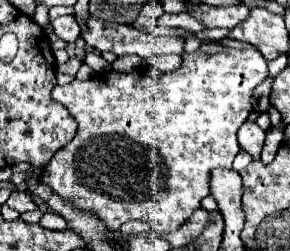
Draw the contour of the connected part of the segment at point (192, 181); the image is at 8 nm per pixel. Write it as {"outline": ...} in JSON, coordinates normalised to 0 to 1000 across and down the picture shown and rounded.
{"outline":[[[783,195],[762,203],[748,219],[707,219],[693,203],[672,211],[631,211],[631,259],[610,283],[590,291],[562,291],[541,275],[521,275],[521,259],[486,259],[479,275],[452,283],[452,291],[403,291],[403,283],[376,283],[355,299],[328,299],[300,323],[245,323],[238,339],[190,339],[176,363],[176,386],[210,410],[266,482],[266,538],[252,546],[245,570],[231,570],[217,594],[203,594],[176,641],[148,665],[141,713],[162,745],[183,753],[183,769],[197,769],[224,809],[238,809],[245,825],[272,833],[272,841],[300,841],[328,865],[341,865],[369,912],[403,920],[431,880],[445,873],[507,873],[521,912],[534,920],[590,920],[610,912],[631,880],[645,880],[645,865],[686,833],[686,809],[700,785],[721,777],[721,705],[728,705],[728,673],[741,665],[797,665],[810,618],[824,610],[817,594],[817,514],[852,482],[859,450],[866,450],[866,363],[921,307],[921,243],[914,227],[886,203],[886,195]]]}

